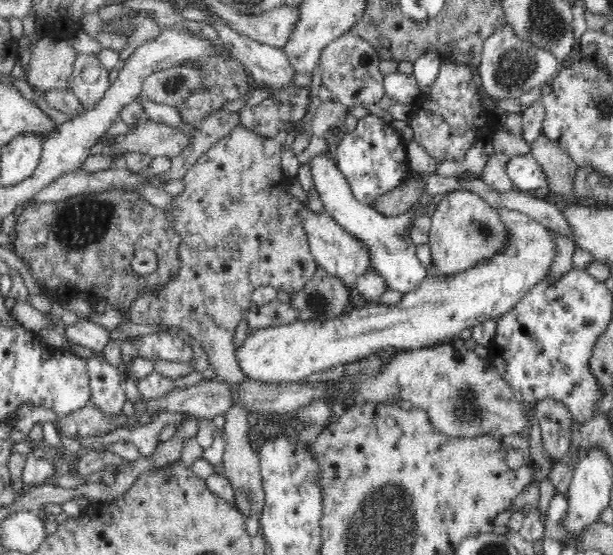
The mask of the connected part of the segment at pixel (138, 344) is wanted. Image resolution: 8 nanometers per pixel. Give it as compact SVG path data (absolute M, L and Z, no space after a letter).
M155 332L137 337L126 337L120 344L122 364L124 369L129 369L136 357L156 361L171 361L194 364L194 353L191 346L177 334Z

